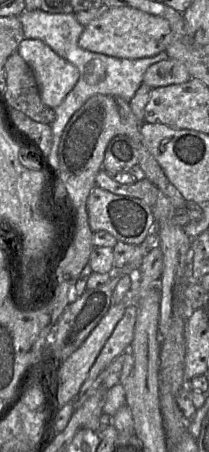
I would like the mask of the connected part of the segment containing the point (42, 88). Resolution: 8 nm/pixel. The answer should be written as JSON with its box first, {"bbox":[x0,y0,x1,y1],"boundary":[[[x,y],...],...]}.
{"bbox":[17,38,78,109],"boundary":[[[25,38],[17,53],[32,70],[42,103],[53,109],[59,106],[76,85],[78,69],[38,39]]]}

